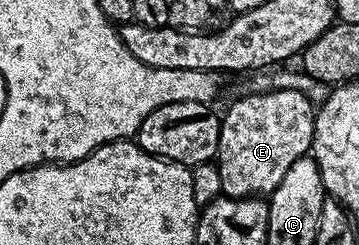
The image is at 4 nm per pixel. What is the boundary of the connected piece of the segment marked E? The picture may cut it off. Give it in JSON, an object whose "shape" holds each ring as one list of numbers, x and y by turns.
{"shape":[[280,89,279,91,255,90,254,95,246,95,238,99,226,115,221,116,222,132,218,142,216,164,219,167,220,179,223,182,222,195,233,199,247,197,266,197,284,181,284,173,296,165,298,159,303,158,314,146,314,116,315,104,309,97,296,89]]}

